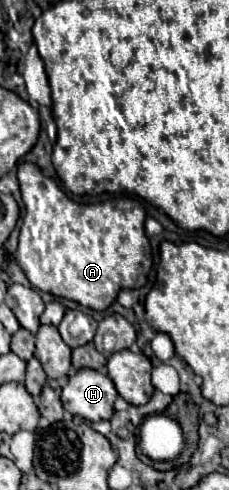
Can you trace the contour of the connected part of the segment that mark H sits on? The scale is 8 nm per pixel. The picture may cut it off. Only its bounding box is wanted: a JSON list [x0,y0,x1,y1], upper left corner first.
[62,368,118,422]

